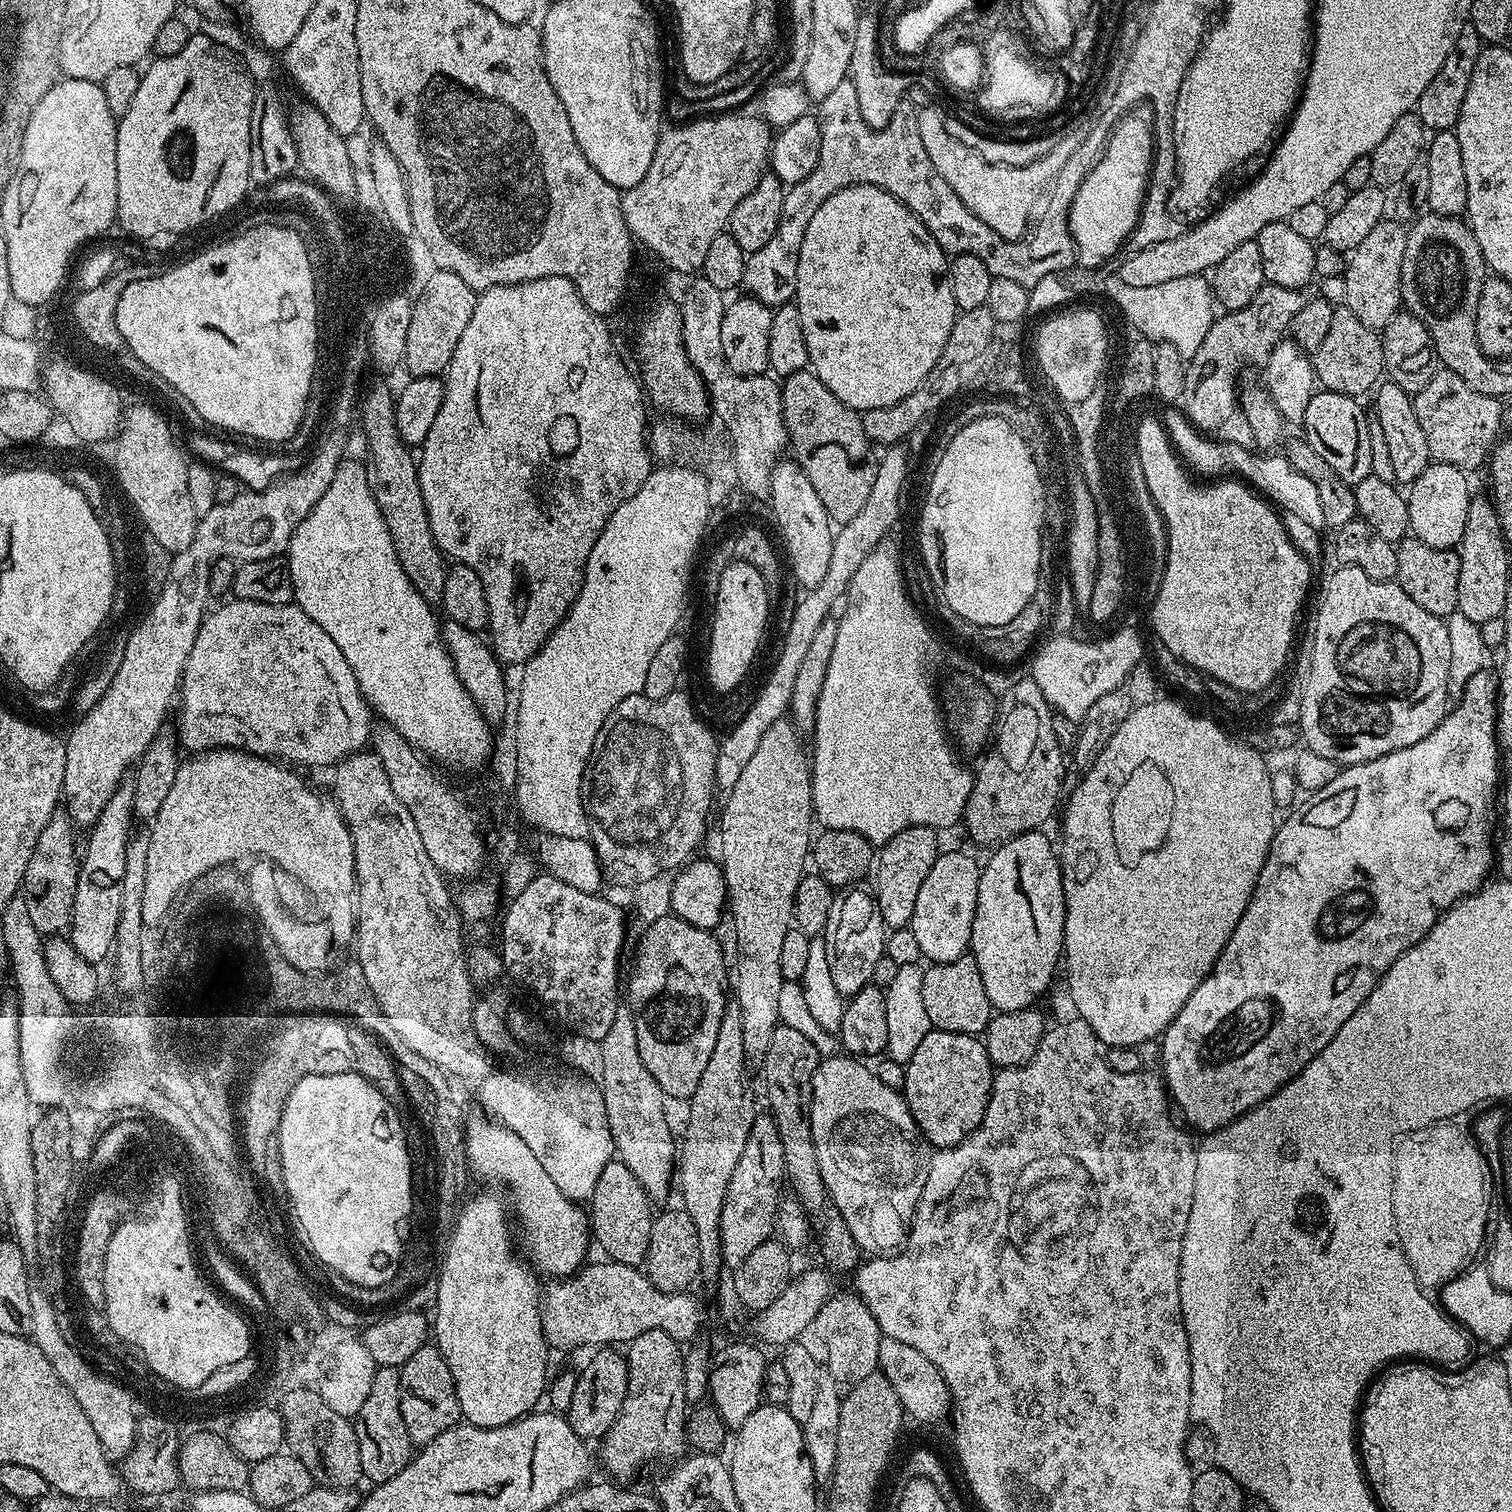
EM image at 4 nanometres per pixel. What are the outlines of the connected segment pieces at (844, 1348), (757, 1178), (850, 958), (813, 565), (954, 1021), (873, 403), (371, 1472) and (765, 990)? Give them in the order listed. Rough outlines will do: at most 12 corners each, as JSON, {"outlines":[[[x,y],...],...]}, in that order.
{"outlines":[[[857,1293],[805,1328],[819,1367],[853,1384],[878,1370],[883,1333]],[[757,1115],[722,1206],[720,1259],[773,1239],[785,1180],[775,1118]],[[864,886],[833,895],[824,927],[835,991],[858,994],[886,925]],[[802,466],[770,474],[782,552],[804,590],[830,567],[834,524]],[[971,954],[929,963],[933,1029],[976,1036],[994,1015]],[[855,184],[806,226],[811,371],[858,413],[934,370],[949,257]],[[377,1367],[354,1417],[373,1485],[413,1459],[399,1368]],[[775,720],[720,812],[749,1061],[780,1024],[812,770]]]}

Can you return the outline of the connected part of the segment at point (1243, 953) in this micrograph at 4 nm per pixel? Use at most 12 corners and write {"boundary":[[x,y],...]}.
{"boundary":[[1498,680],[1279,821],[1159,1037],[1183,1123],[1289,1084],[1494,868]]}

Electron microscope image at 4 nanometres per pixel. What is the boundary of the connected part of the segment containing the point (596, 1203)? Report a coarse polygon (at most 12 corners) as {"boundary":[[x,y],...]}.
{"boundary":[[614,1158],[588,1201],[609,1261],[643,1265],[654,1219],[641,1184]]}

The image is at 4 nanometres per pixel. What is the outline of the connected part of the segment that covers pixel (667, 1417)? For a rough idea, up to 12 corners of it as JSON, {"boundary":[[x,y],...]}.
{"boundary":[[660,1329],[627,1345],[626,1398],[598,1444],[613,1481],[676,1462],[684,1357]]}

